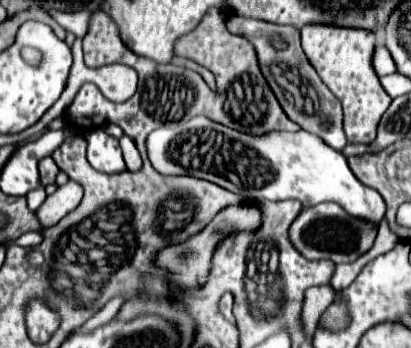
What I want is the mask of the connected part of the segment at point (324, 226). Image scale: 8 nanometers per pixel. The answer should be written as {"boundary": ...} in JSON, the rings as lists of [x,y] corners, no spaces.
{"boundary":[[[323,202],[311,208],[305,208],[293,226],[289,228],[289,238],[293,246],[309,260],[319,260],[319,258],[329,258],[335,264],[343,262],[355,262],[359,256],[363,256],[375,242],[377,236],[377,224],[349,216],[343,212],[339,204],[333,202]]]}

